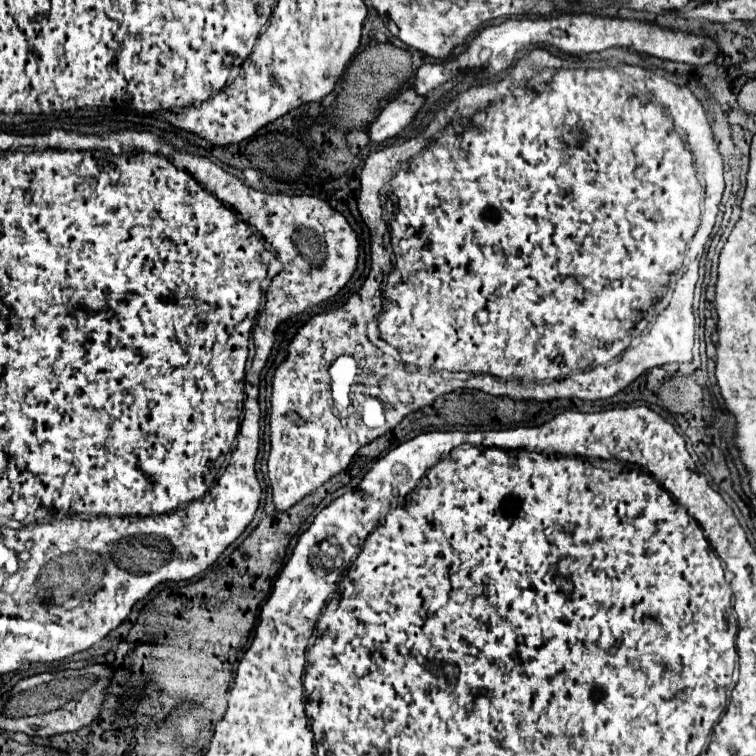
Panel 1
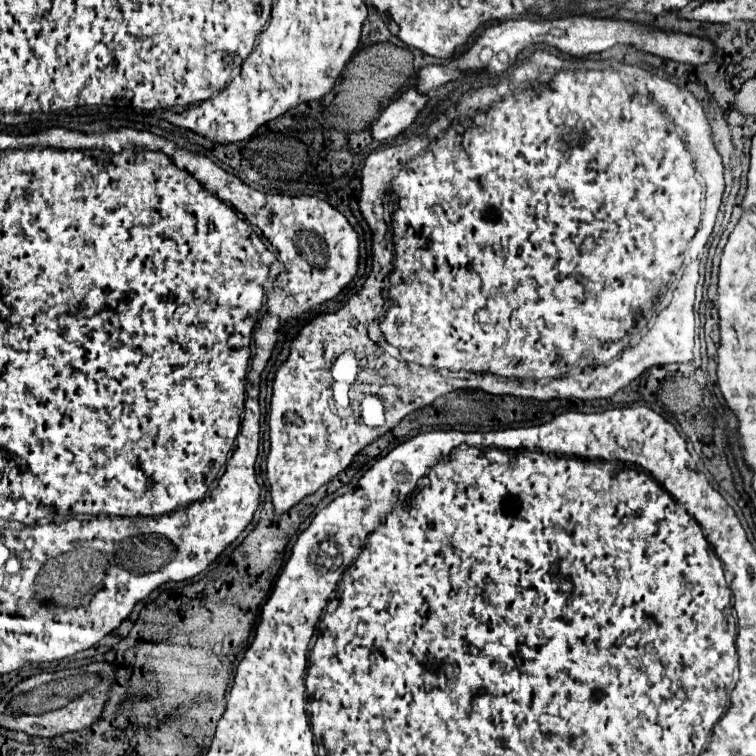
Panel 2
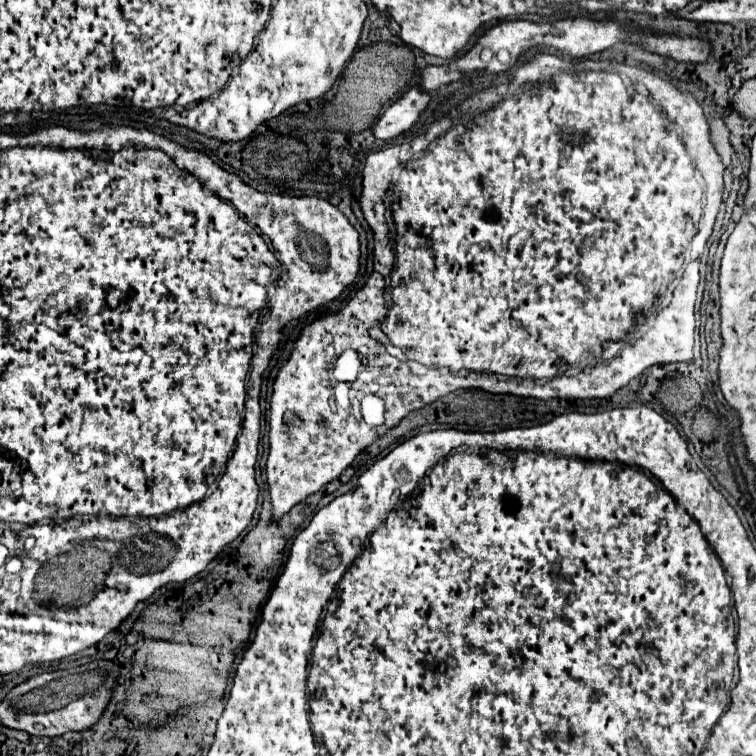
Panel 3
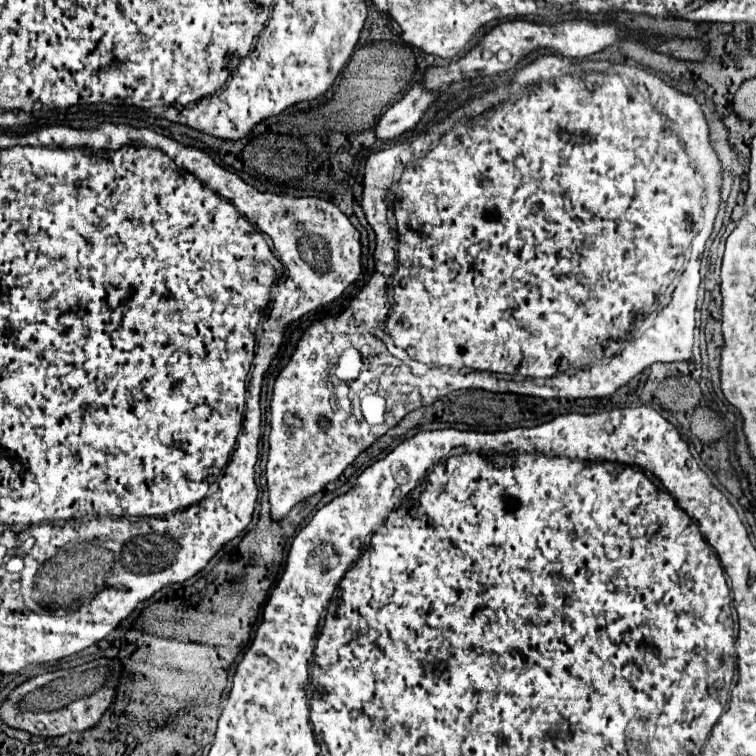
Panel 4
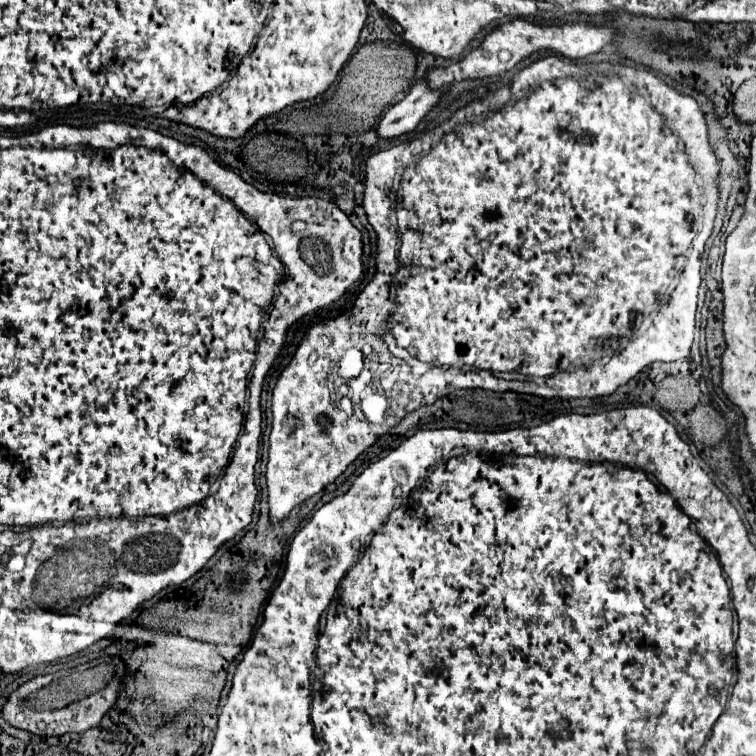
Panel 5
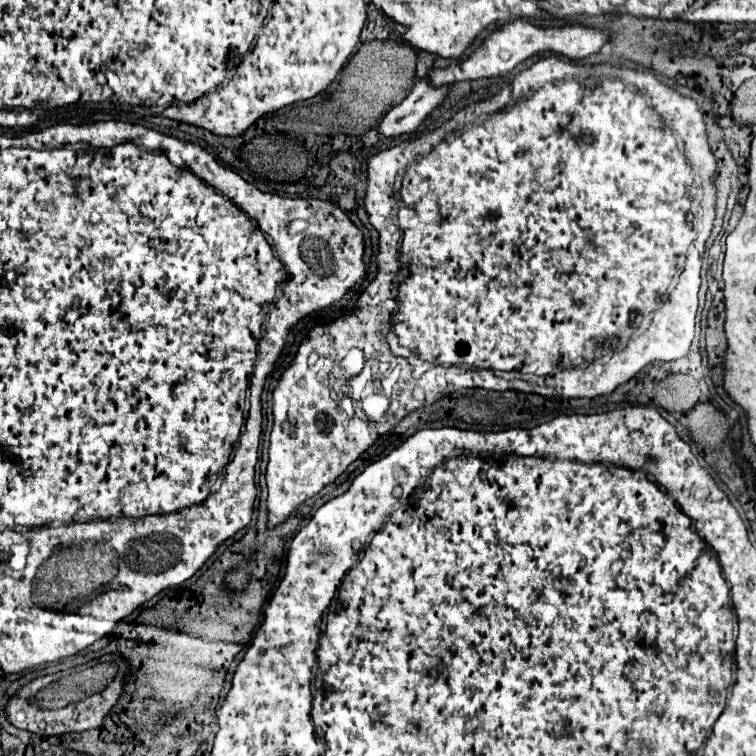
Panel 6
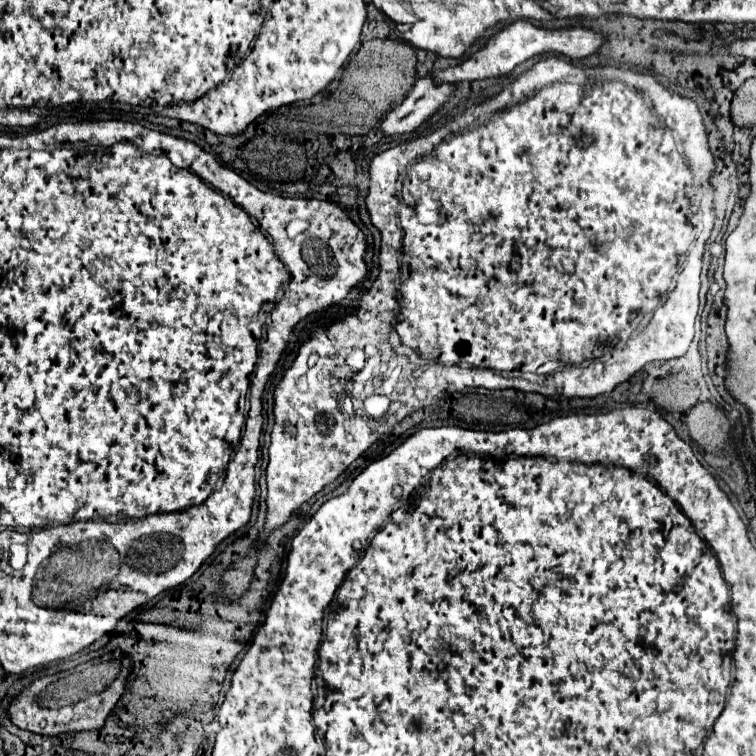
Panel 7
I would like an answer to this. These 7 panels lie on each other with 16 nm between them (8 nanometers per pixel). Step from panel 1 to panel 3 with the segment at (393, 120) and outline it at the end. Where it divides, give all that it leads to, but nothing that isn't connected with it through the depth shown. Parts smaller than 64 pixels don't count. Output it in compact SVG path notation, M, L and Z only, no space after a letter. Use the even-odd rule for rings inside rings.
M412 86L406 90L396 102L392 102L384 114L378 118L378 122L372 126L372 134L376 140L390 140L408 130L424 112L428 106L430 96L422 94L420 88Z

